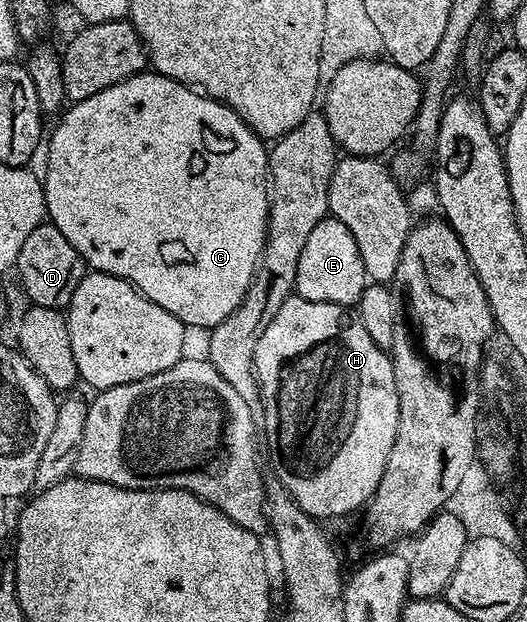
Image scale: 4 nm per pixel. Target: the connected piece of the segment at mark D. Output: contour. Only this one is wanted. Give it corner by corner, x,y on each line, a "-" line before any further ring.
44,221
28,234
27,241
19,250
16,273
21,278
21,287
32,306
65,309
75,289
79,289
79,281
83,281
87,268
75,245
71,245
71,241
67,241
67,237
63,237
63,233
59,233
53,223

